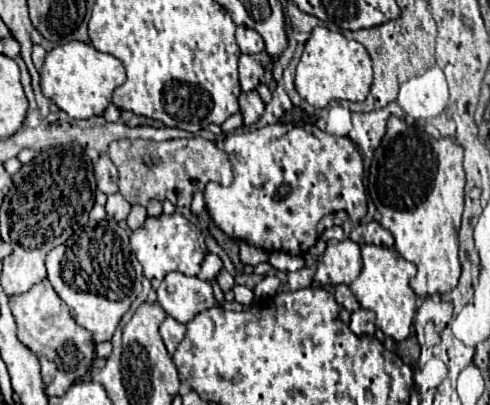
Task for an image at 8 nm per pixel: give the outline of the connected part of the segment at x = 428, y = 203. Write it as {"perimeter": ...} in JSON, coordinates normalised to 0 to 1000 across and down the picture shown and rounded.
{"perimeter":[[[800,286],[792,296],[792,321],[763,375],[755,435],[751,435],[751,479],[780,528],[776,553],[800,573],[804,612],[837,647],[849,652],[853,672],[837,691],[837,711],[853,736],[873,736],[886,726],[918,721],[939,686],[935,647],[935,563],[947,514],[947,420],[943,420],[943,365],[922,341],[878,341],[849,311],[820,306],[816,291]]]}

